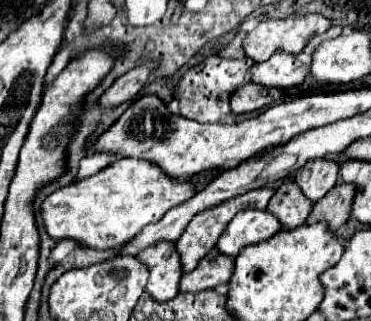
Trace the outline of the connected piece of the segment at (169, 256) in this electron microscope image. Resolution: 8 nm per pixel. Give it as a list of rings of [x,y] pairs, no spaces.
[[[161,240],[137,254],[137,258],[149,266],[149,282],[147,282],[147,292],[155,300],[171,300],[177,296],[179,290],[179,280],[183,276],[183,266],[181,266],[181,256],[175,250],[175,242]]]

